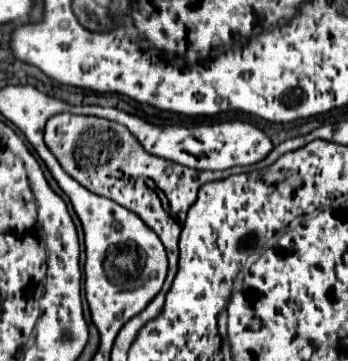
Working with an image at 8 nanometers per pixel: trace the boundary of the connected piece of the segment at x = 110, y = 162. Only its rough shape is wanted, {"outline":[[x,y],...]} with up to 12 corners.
{"outline":[[51,117],[45,145],[85,189],[137,213],[173,261],[199,187],[127,127]]}

